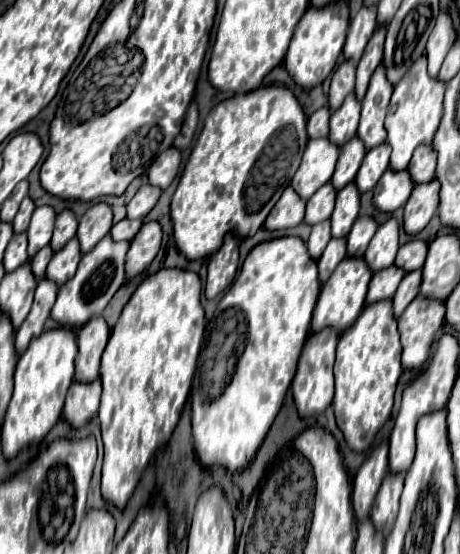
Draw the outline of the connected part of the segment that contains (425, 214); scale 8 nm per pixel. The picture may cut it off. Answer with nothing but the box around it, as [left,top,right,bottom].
[403,180,439,234]

